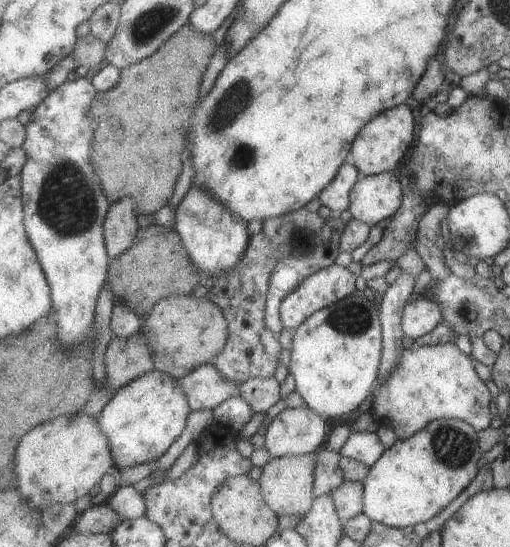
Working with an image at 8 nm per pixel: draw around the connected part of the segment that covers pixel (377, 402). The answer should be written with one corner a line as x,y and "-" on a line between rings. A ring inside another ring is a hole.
454,342
437,345
414,343
411,349
402,351
396,371
390,374
376,389
371,414
380,426
387,426
396,431
397,440
404,440
423,430
431,422
443,418
457,418
466,421
477,433
491,428
493,420
490,403
493,398
486,382
478,377
472,357
464,354

